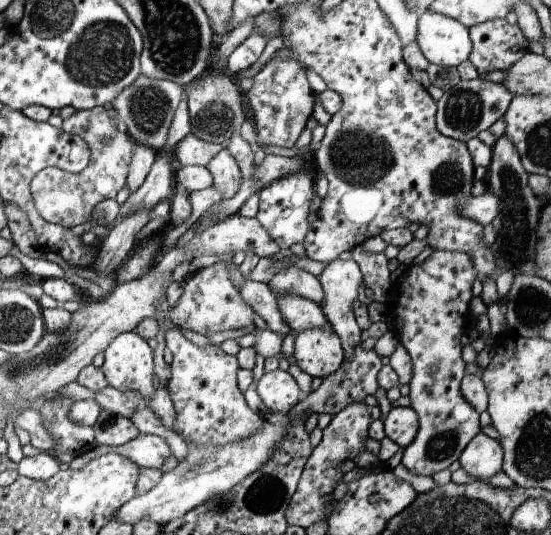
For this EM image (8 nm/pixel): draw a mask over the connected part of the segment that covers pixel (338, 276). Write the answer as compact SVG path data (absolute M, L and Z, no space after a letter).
M337 257L327 263L318 278L323 288L323 295L325 295L323 303L319 303L319 307L332 325L331 328L341 337L343 347L345 347L345 361L351 361L353 351L359 343L362 343L361 335L364 333L364 328L357 323L355 313L353 313L353 303L357 301L359 287L364 282L361 269L353 258L346 260Z

